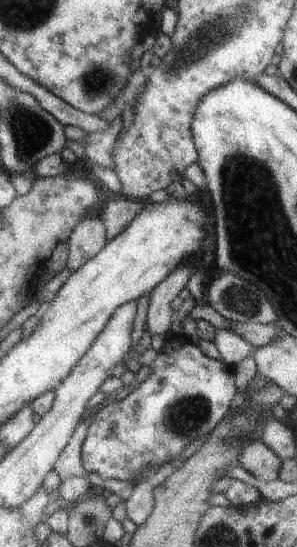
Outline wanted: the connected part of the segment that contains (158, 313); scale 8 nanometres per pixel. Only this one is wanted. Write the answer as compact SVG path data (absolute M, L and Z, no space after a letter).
M179 263L148 293L149 300L143 326L147 333L166 335L170 329L169 324L173 319L172 316L174 316L169 303L185 287L193 272L189 267L185 267L184 263Z

